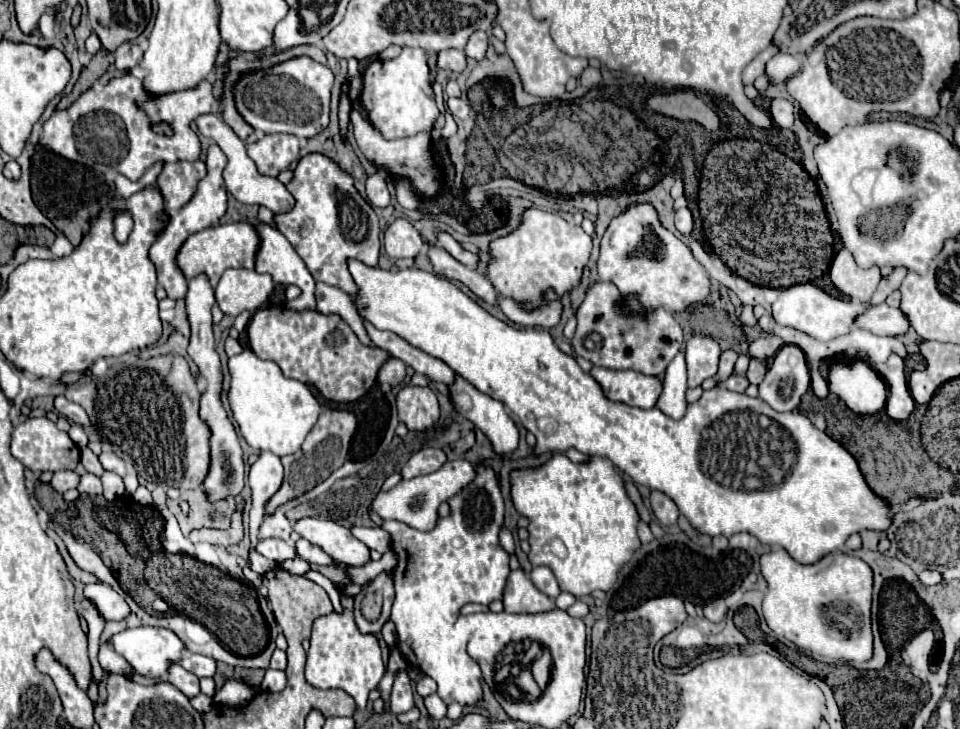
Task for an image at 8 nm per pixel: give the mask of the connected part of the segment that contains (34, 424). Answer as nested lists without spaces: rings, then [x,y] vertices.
[[[29,417],[21,425],[13,429],[11,435],[11,453],[31,471],[59,471],[59,469],[75,469],[79,463],[79,447],[69,439],[65,431],[59,431],[53,421],[47,417]]]

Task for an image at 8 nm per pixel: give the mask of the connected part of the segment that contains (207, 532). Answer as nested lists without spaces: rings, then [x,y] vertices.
[[[237,507],[233,517],[231,517],[231,527],[229,529],[199,529],[199,531],[191,531],[189,539],[193,543],[211,543],[211,545],[221,545],[221,547],[235,545],[235,543],[239,543],[243,539],[241,513],[243,513],[243,509]]]

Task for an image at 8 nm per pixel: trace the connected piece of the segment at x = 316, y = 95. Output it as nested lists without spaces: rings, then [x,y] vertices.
[[[299,55],[277,63],[269,69],[243,73],[233,87],[235,107],[239,115],[263,133],[289,133],[299,139],[309,139],[321,133],[329,123],[329,97],[333,87],[333,73],[329,67]]]

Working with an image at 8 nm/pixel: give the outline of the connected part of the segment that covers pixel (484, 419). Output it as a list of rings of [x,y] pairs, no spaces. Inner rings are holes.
[[[457,377],[449,389],[455,409],[485,433],[497,455],[509,455],[517,449],[519,429],[499,401],[479,393],[463,377]]]

